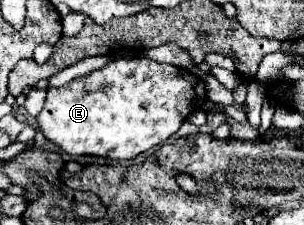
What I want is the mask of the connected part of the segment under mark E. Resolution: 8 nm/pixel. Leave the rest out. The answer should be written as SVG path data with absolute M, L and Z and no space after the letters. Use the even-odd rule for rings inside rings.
M138 57L138 59L118 59L110 61L98 71L90 75L72 79L62 87L48 87L44 109L36 115L36 121L48 141L58 145L68 155L96 155L108 157L114 161L130 161L136 155L148 151L164 143L170 135L174 135L186 117L202 103L204 83L198 77L188 75L180 67L160 65L156 61Z

